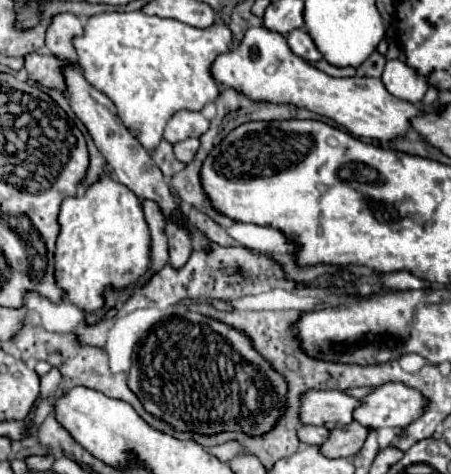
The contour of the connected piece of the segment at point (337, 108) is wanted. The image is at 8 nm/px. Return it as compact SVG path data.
M266 27L248 29L238 47L214 59L210 71L220 87L232 87L252 101L286 103L310 109L334 119L356 137L390 141L394 137L402 137L410 129L410 117L422 115L422 109L414 103L390 95L380 79L326 75L312 63L294 55L282 33Z

